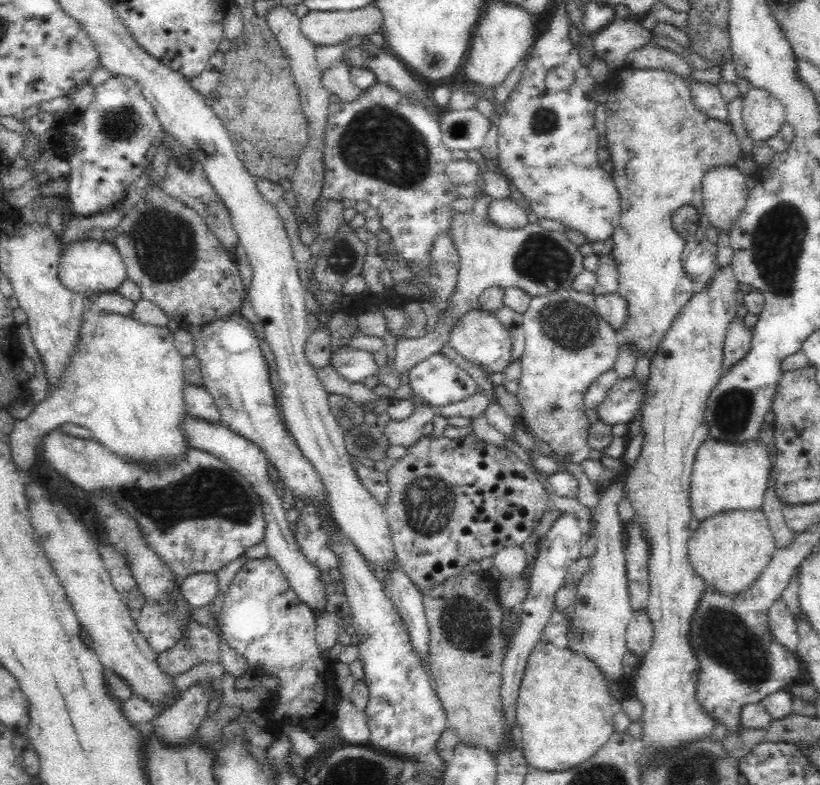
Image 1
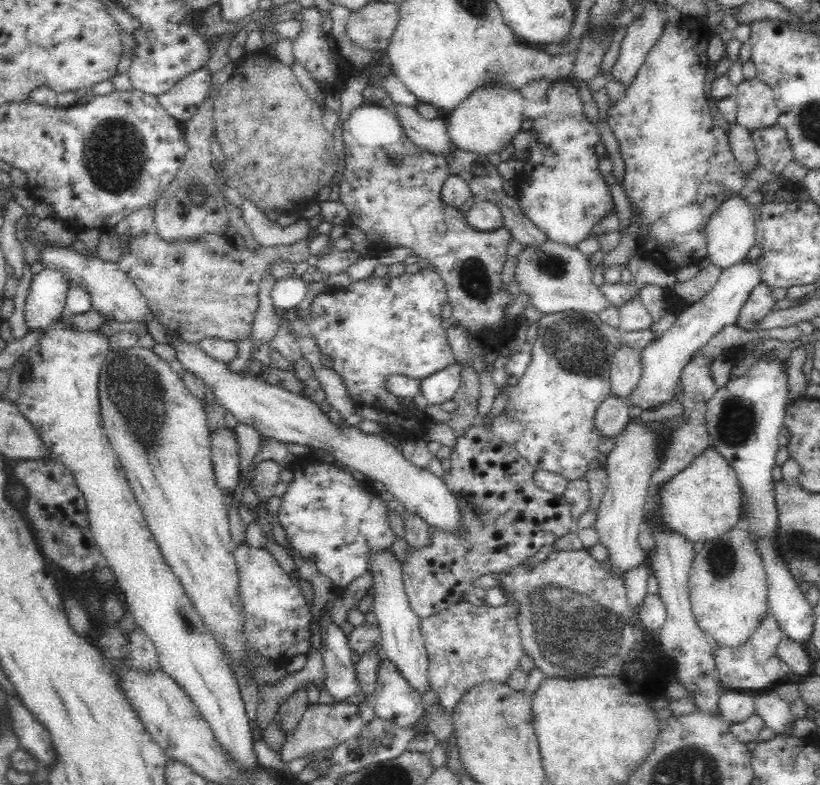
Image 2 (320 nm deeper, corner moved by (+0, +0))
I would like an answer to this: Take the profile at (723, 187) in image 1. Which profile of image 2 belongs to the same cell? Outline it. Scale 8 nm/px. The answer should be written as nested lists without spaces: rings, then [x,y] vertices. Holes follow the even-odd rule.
[[[740,194],[724,201],[710,217],[705,228],[707,239],[706,261],[720,268],[730,268],[746,260],[746,255],[756,247],[756,223],[753,209]]]

